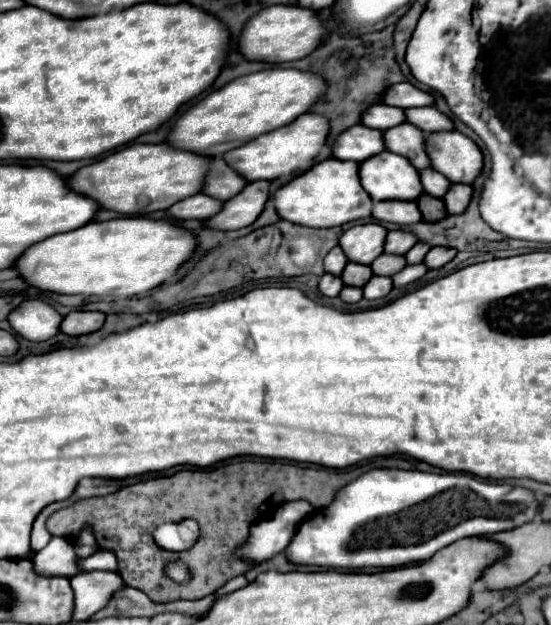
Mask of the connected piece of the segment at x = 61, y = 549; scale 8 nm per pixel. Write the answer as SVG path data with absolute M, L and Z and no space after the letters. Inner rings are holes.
M51 538L51 542L31 556L39 576L67 576L73 578L83 572L77 564L77 554L67 538Z

